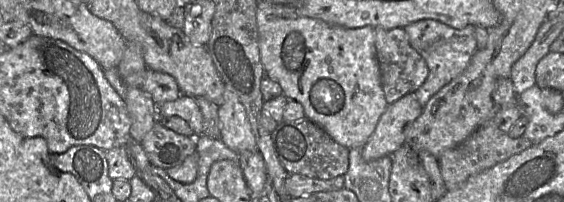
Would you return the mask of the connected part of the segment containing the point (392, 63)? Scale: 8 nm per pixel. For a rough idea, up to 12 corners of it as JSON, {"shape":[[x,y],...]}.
{"shape":[[404,28],[375,29],[387,102],[421,87],[429,69]]}

